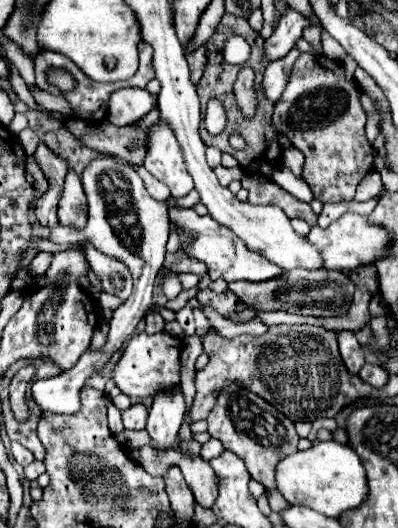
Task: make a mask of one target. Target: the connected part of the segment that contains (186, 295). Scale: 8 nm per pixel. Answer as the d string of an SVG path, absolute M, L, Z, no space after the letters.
M196 287L183 290L175 299L168 301L165 307L169 310L180 310L191 298L196 297L198 292Z

